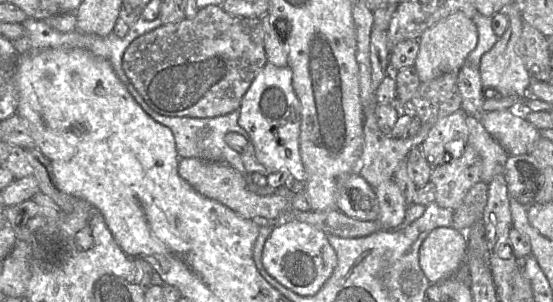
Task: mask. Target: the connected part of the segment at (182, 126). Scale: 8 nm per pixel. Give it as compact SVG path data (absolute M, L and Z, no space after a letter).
M127 81L126 88L135 102L142 108L142 110L150 116L157 123L168 127L174 136L176 149L179 155L179 158L190 158L190 157L199 157L205 160L215 160L217 162L225 162L230 165L240 174L242 174L249 185L248 182L248 174L244 168L241 154L232 149L225 142L225 135L229 132L235 132L242 135L249 143L252 143L252 140L249 134L239 126L239 117L240 117L240 109L219 117L214 118L191 118L191 117L170 117L164 116L152 108L148 106L148 104L144 101L144 99L137 92L132 83Z

